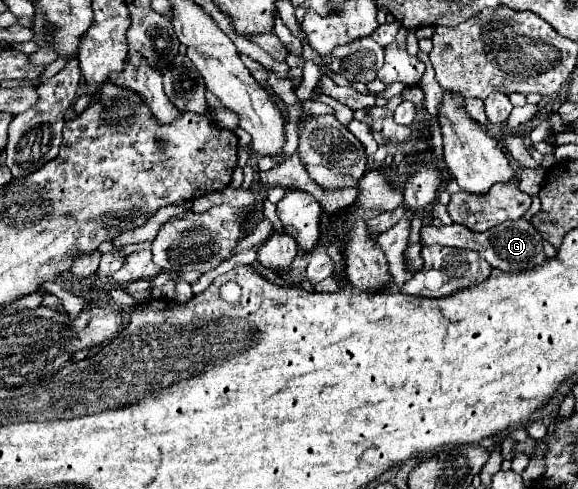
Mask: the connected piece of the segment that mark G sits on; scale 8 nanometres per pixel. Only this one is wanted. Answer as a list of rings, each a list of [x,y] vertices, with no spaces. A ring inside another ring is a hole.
[[[511,221],[511,223],[503,223],[501,227],[493,227],[485,233],[473,233],[469,231],[467,227],[459,225],[459,223],[453,223],[453,225],[441,225],[441,227],[435,227],[435,225],[423,225],[421,227],[421,243],[423,245],[449,245],[449,247],[469,247],[469,249],[475,249],[483,255],[483,259],[495,267],[495,269],[501,269],[501,271],[521,271],[521,269],[527,269],[527,267],[535,267],[539,263],[545,263],[545,253],[543,253],[543,239],[541,235],[535,231],[535,227],[529,223],[529,221]]]

